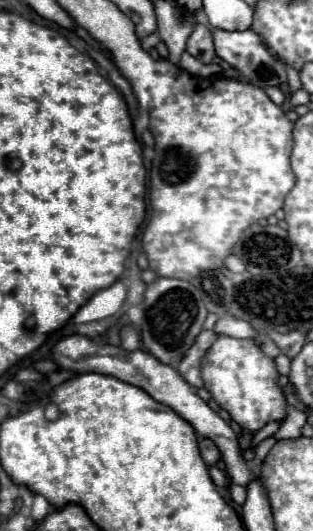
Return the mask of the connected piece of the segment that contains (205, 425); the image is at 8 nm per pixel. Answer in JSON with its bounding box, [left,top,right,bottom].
[53,335,253,485]

